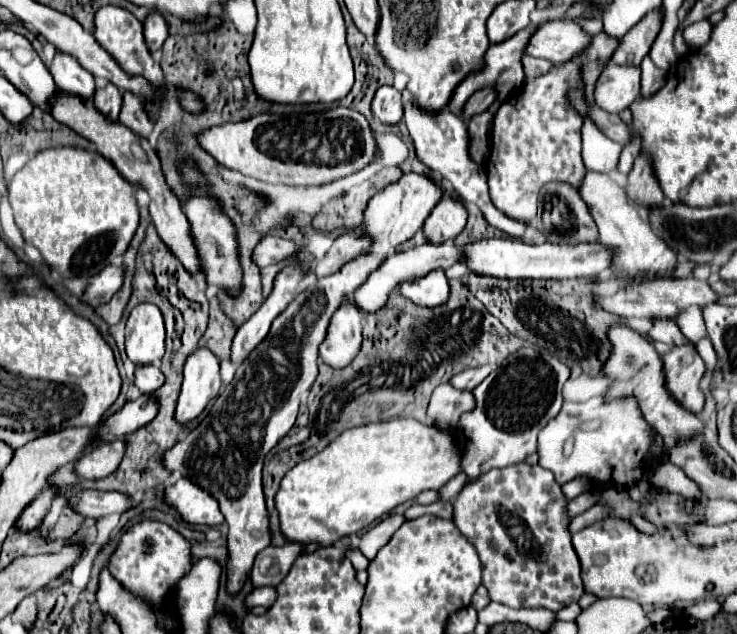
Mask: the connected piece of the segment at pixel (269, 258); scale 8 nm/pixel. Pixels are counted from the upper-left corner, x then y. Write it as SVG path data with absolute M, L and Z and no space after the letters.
M264 236L252 252L252 262L258 268L264 268L270 264L278 264L280 260L292 256L294 252L296 252L294 242L284 240L284 238L276 238L276 236Z

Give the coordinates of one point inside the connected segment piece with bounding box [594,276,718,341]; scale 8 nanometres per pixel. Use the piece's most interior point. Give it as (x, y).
(658, 298)

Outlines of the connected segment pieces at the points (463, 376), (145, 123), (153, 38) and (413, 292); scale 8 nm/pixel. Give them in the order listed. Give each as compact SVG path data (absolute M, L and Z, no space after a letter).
M490 366L468 368L468 370L462 370L460 374L454 374L454 376L450 378L450 382L452 382L454 388L476 388L490 372L492 372Z
M124 92L124 104L118 120L120 124L128 124L128 128L134 128L134 132L140 132L140 136L150 136L154 128L144 106L144 100L132 92Z
M154 10L152 14L146 16L146 20L144 20L144 38L146 38L146 44L148 44L150 52L156 52L158 48L162 48L164 40L168 38L168 22L162 16L160 10Z
M432 270L426 276L414 278L410 282L400 282L398 290L402 296L410 298L414 304L436 306L436 304L444 304L444 300L448 300L450 286L448 286L448 280L442 270Z

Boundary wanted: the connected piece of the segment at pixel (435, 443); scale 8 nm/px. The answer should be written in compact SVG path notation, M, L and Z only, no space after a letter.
M412 418L350 428L330 442L322 452L298 462L286 472L274 498L280 516L280 532L284 534L286 542L316 542L320 546L332 546L344 536L368 528L372 522L392 512L398 504L416 498L420 492L440 490L460 470L460 448L456 448L456 436L450 430L438 430Z

